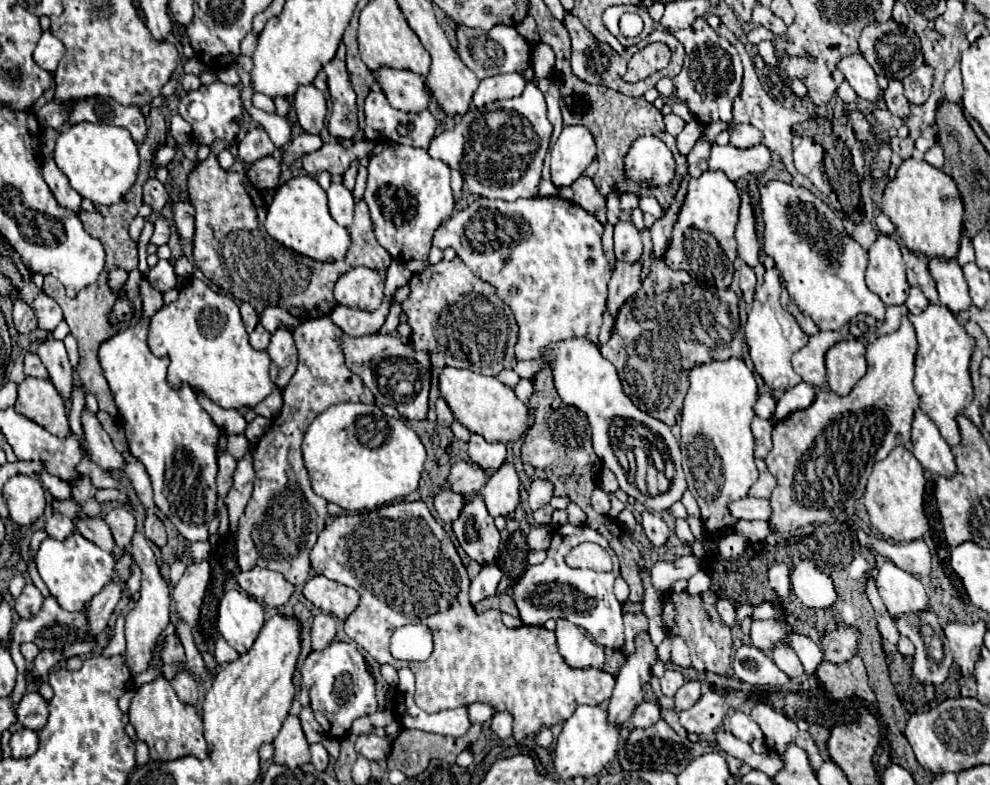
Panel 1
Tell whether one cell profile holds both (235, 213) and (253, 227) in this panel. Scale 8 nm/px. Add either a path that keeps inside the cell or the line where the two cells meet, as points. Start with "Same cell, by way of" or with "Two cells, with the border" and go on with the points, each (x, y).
Same cell, by way of (247, 213)

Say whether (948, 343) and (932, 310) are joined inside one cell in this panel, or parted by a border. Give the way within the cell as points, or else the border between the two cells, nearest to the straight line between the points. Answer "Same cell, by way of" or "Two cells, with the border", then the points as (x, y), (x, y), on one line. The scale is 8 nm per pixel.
Same cell, by way of (944, 346), (941, 331)

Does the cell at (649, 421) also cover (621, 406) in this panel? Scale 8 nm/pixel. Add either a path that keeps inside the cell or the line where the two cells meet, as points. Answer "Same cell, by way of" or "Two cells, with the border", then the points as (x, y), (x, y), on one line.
Same cell, by way of (635, 413)

